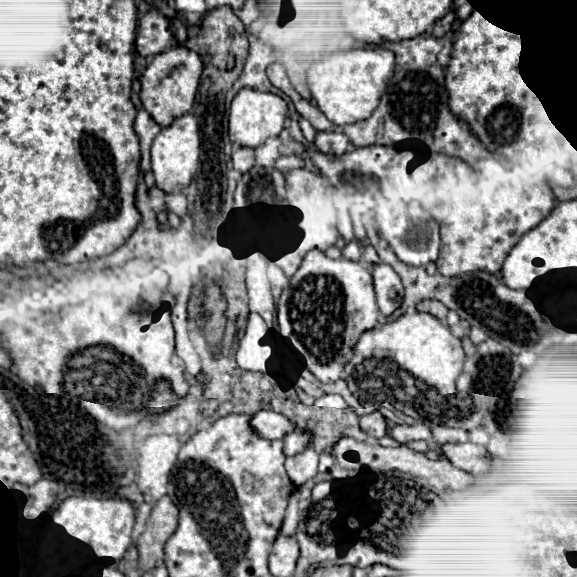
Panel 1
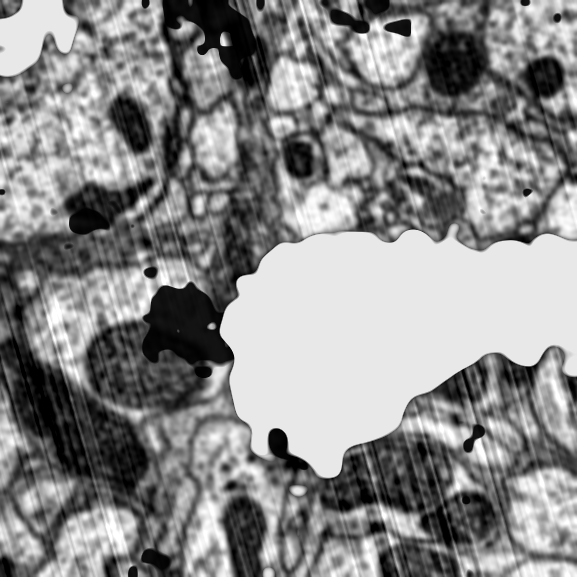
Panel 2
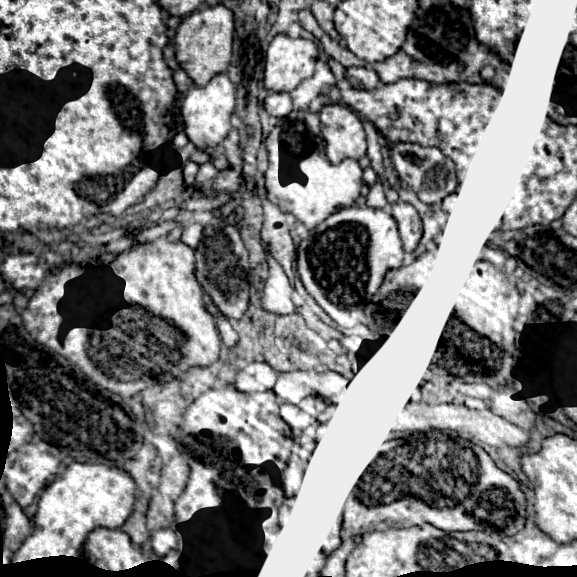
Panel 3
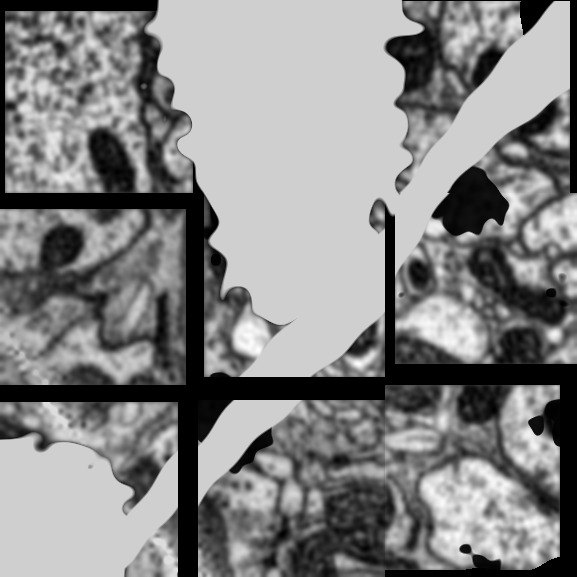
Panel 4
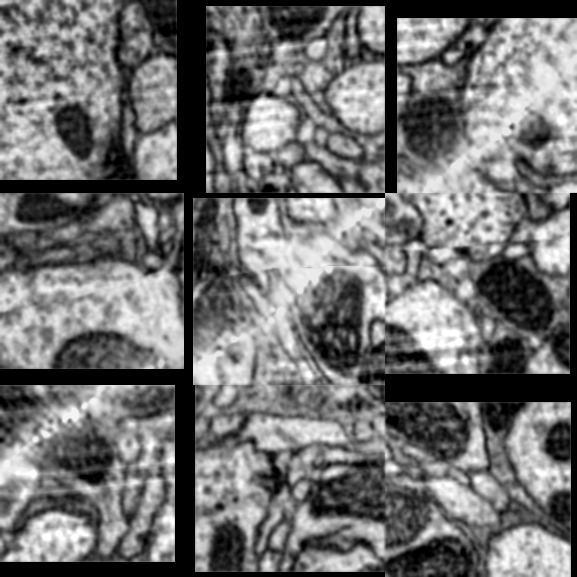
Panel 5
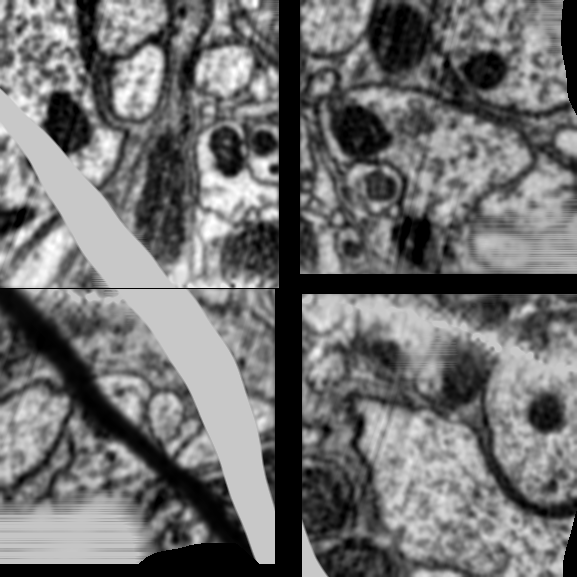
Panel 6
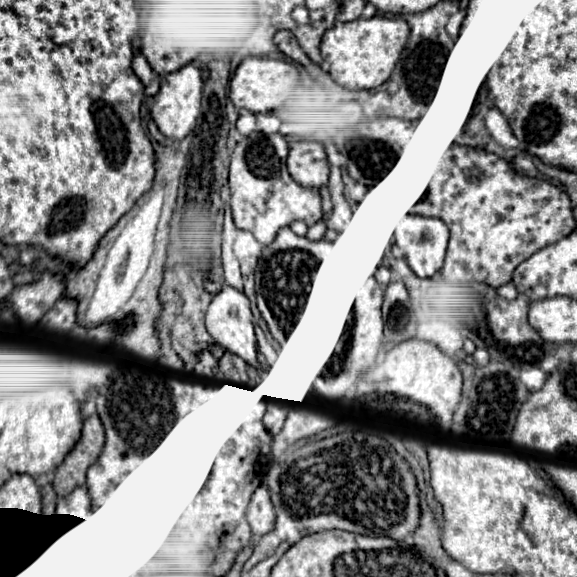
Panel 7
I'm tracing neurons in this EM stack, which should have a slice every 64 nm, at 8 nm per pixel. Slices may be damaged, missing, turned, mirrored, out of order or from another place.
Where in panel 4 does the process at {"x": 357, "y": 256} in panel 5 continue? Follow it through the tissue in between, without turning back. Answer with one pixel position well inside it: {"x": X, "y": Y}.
{"x": 418, "y": 277}

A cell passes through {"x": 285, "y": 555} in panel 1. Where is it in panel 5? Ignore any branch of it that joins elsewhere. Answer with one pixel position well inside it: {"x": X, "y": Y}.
{"x": 270, "y": 562}

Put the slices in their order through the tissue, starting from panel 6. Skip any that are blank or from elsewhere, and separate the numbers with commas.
6, 7, 4, 1, 3, 2, 5

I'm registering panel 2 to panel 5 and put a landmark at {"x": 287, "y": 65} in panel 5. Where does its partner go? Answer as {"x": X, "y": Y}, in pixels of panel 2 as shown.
{"x": 304, "y": 24}

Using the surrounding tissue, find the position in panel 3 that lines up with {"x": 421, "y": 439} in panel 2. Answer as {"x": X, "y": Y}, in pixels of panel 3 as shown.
{"x": 451, "y": 428}

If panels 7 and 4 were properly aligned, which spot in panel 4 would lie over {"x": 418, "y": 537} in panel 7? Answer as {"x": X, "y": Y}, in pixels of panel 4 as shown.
{"x": 400, "y": 544}

